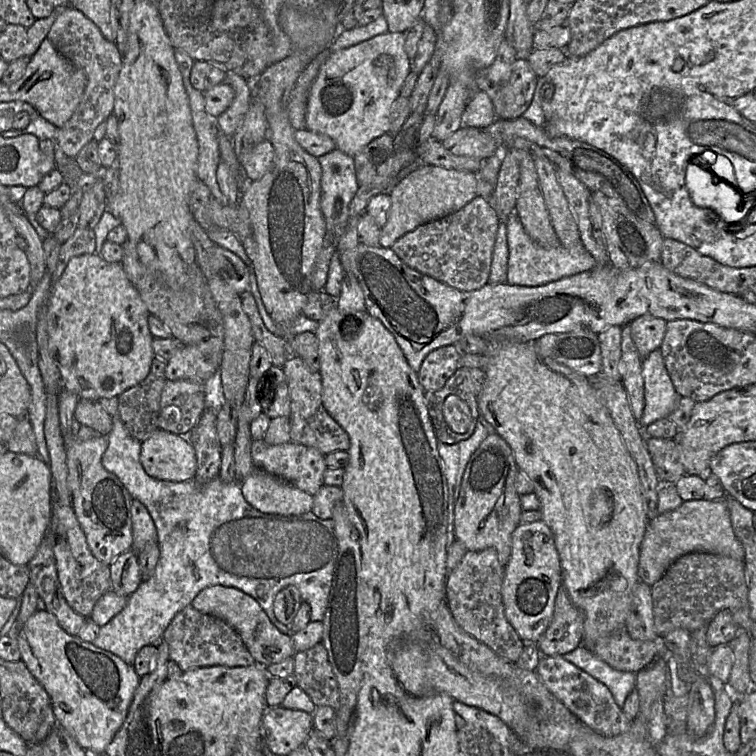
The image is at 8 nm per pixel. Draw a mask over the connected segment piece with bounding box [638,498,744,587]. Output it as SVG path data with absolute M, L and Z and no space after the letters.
M725 498L683 501L676 509L651 517L640 544L639 580L651 587L676 559L693 552L719 554L743 561L744 549L733 531Z

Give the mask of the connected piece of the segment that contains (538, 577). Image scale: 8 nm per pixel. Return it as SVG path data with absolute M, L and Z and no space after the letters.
M541 520L521 522L511 535L511 554L504 567L501 597L505 617L524 643L537 643L543 636L561 585L561 564L551 529Z

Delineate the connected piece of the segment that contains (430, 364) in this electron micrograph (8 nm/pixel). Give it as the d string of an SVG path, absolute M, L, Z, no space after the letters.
M455 344L431 351L418 371L418 380L424 391L441 389L460 366L461 352Z

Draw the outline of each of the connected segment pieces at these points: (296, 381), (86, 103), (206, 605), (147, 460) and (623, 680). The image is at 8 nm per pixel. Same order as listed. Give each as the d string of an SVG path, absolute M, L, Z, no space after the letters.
M290 356L282 370L289 387L291 441L316 448L324 455L339 450L347 451L350 446L348 434L323 406L322 379L319 371L312 371L298 356Z
M72 6L62 8L47 37L62 56L84 70L87 76L81 101L70 119L57 130L59 148L68 158L74 159L93 139L97 126L113 115L114 87L122 68L121 52L115 42L104 37L94 22Z
M221 585L201 590L191 605L199 612L227 622L239 635L243 644L255 660L255 664L267 668L272 664L292 658L296 651L290 635L281 633L269 620L267 614L251 596L234 588Z
M156 430L141 442L140 462L147 475L157 480L192 480L197 469L194 447L188 436Z
M582 645L562 656L565 660L606 686L616 705L621 709L627 696L635 689L635 673L612 668Z

